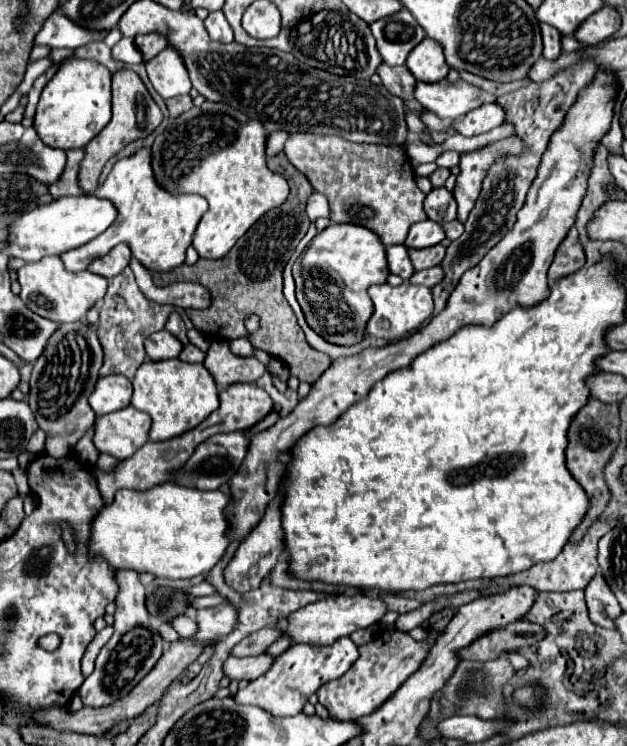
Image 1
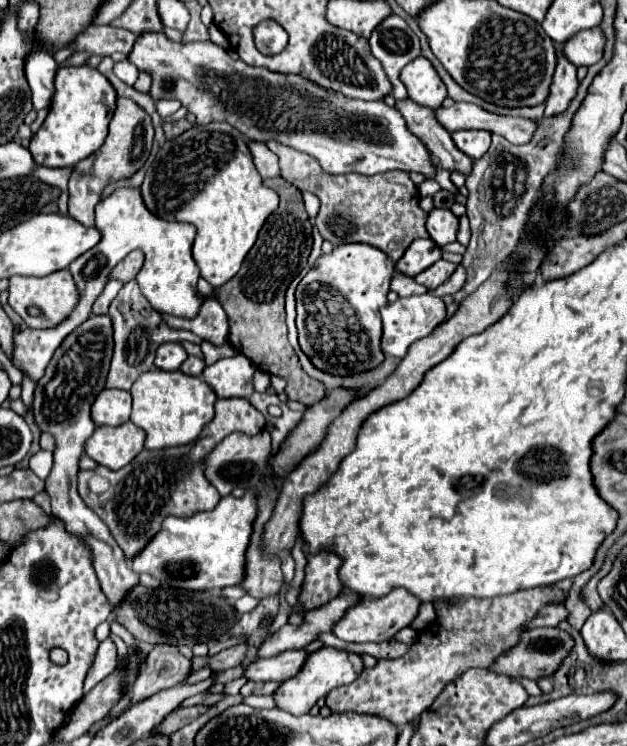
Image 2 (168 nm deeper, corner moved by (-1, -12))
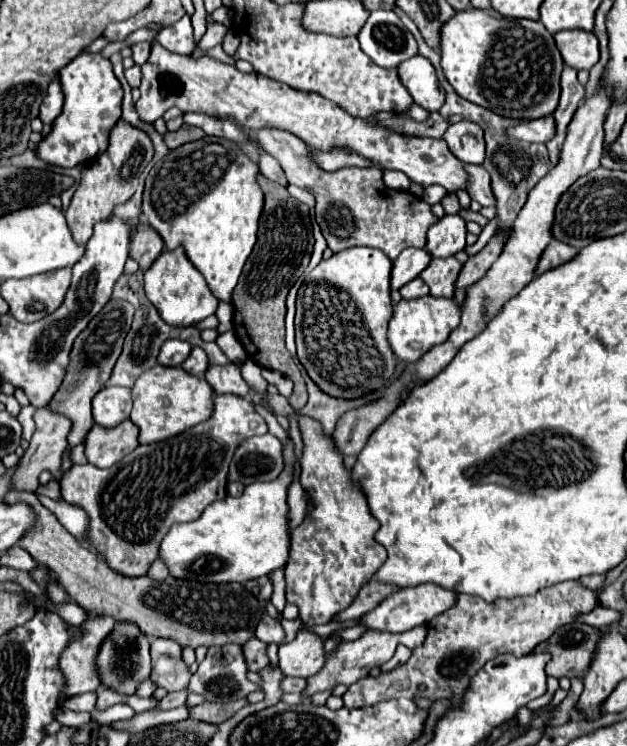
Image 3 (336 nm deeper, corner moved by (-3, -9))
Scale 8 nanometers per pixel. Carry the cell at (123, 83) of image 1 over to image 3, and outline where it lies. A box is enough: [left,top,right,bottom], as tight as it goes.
[65,121,153,245]

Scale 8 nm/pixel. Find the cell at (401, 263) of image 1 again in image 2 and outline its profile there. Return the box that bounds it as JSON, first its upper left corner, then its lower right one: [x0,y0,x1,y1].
[391,272,427,296]

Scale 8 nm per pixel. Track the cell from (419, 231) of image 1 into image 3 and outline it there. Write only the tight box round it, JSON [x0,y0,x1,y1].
[391,249,431,289]

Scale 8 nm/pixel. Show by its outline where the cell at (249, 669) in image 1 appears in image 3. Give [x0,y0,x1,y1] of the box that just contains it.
[279,629,325,677]

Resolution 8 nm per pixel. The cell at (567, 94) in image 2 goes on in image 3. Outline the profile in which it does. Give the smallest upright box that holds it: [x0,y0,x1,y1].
[547,67,585,165]

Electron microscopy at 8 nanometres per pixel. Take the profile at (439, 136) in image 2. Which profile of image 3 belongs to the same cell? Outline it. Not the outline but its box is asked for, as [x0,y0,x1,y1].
[465,165,495,207]

